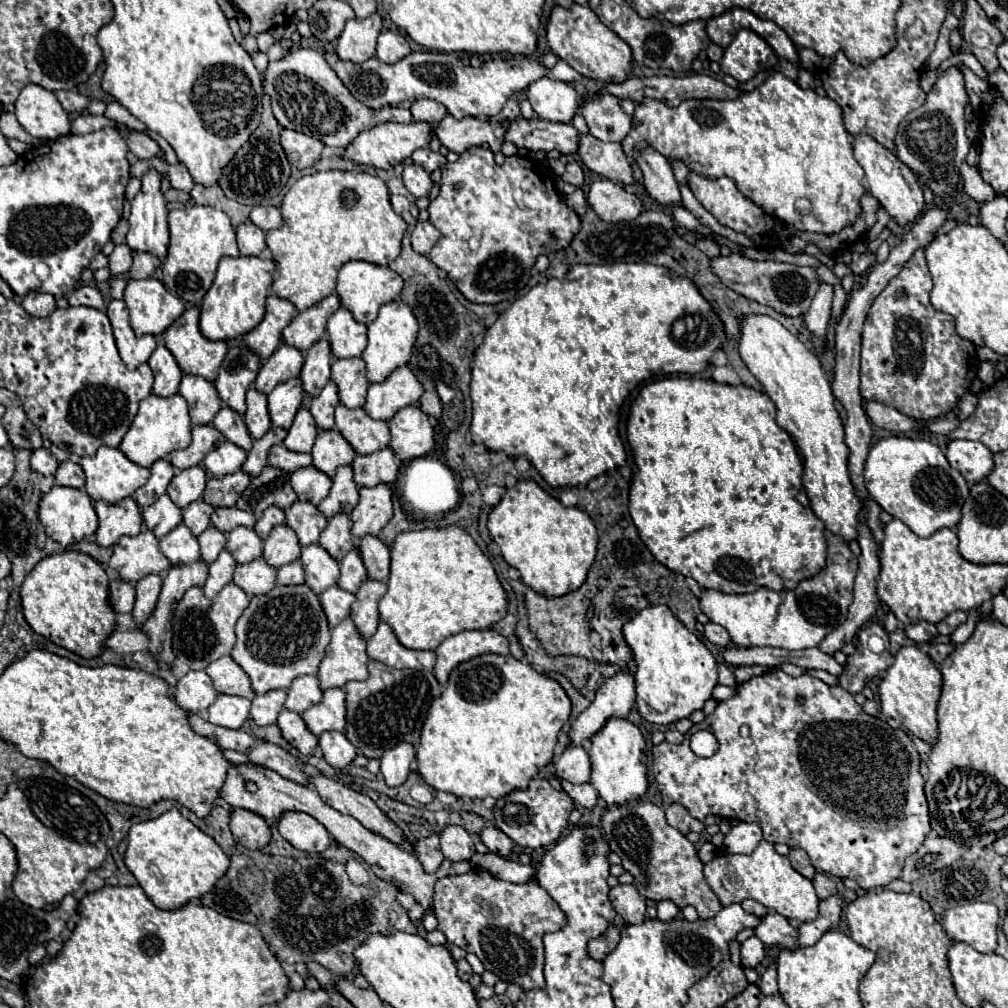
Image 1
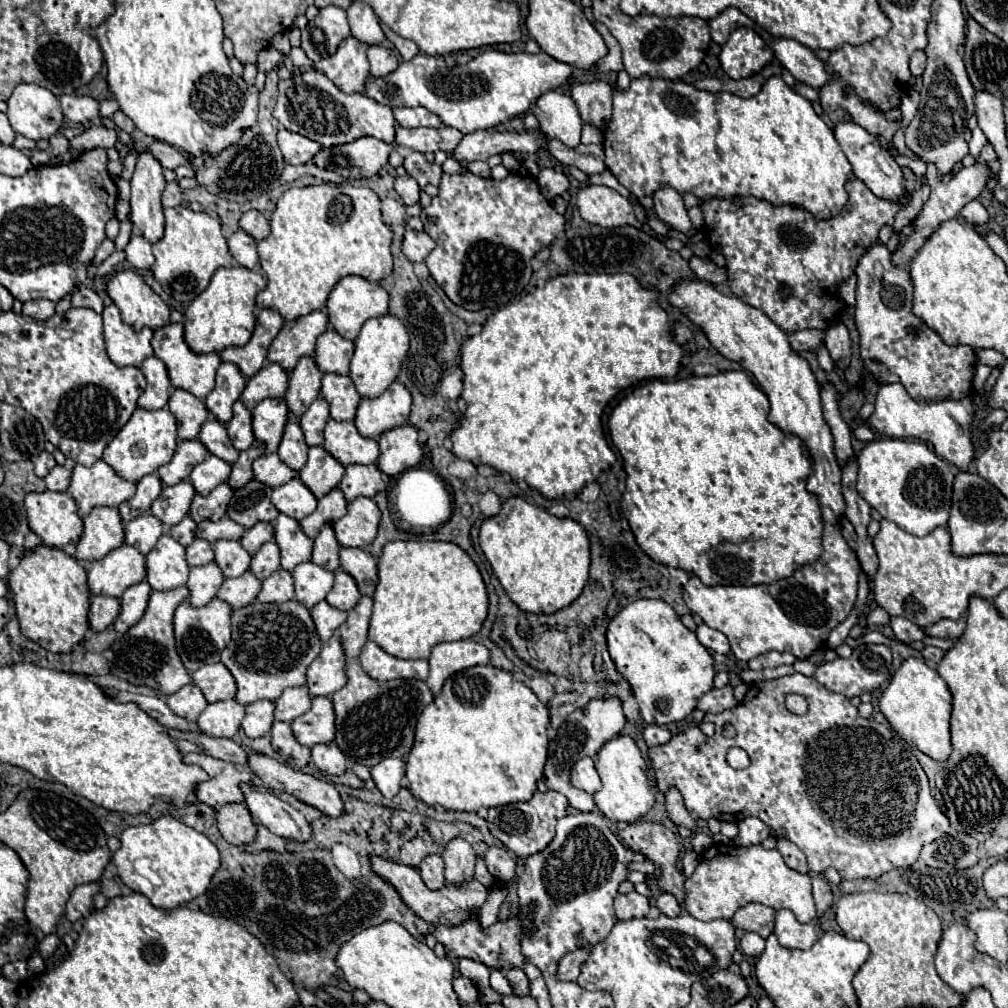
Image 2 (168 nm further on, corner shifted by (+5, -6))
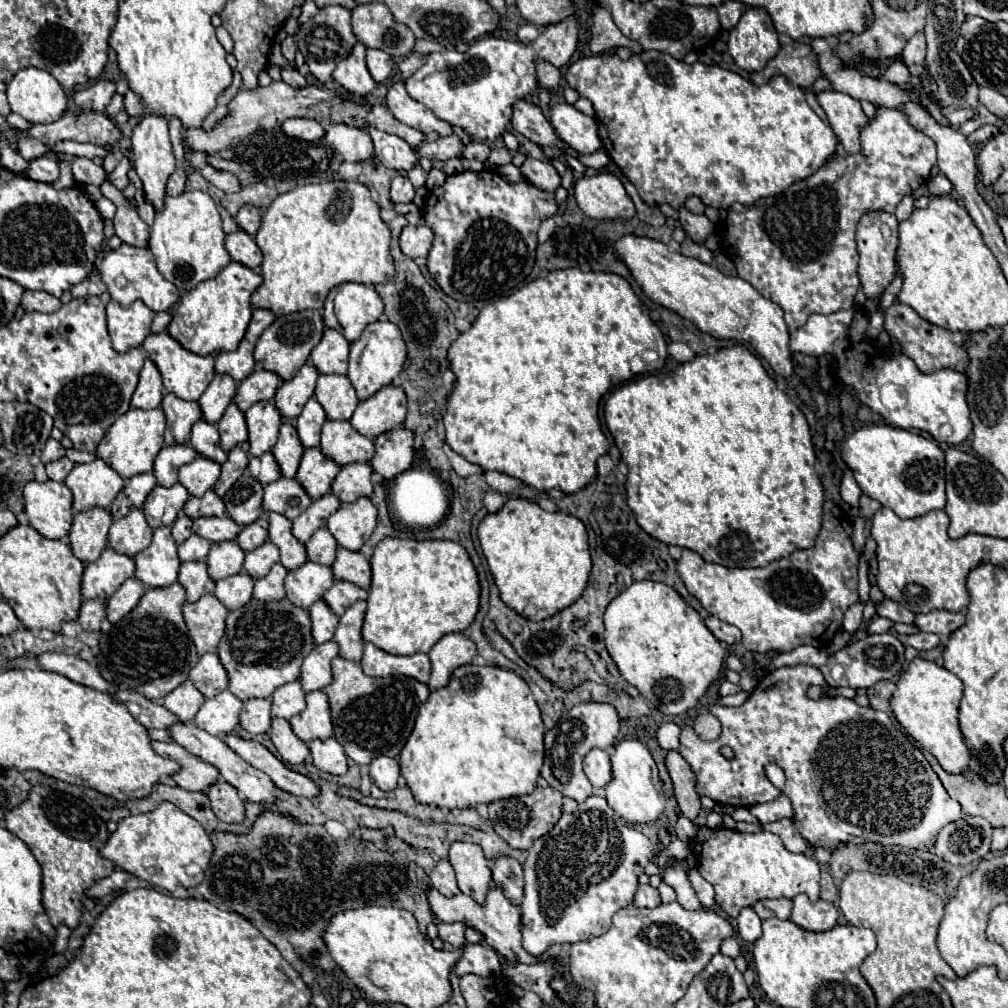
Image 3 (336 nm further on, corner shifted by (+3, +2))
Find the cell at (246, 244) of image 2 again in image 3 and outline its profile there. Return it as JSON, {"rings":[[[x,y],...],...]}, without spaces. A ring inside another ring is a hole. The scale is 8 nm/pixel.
{"rings":[[[243,229],[229,233],[225,239],[225,247],[227,247],[229,255],[233,257],[233,261],[239,261],[251,269],[257,269],[263,261],[263,253],[257,247],[255,239],[249,233],[245,233]]]}

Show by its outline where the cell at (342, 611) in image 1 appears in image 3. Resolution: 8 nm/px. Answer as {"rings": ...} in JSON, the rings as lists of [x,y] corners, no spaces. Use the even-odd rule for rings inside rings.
{"rings":[[[319,599],[319,601],[315,601],[311,605],[309,615],[311,615],[311,623],[313,623],[315,645],[321,645],[321,643],[333,639],[337,623],[339,623],[339,617],[329,609],[329,605],[323,599]]]}

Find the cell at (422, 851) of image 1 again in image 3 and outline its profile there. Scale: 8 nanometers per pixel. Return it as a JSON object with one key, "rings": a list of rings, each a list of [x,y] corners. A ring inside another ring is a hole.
{"rings":[[[447,859],[439,861],[439,863],[433,867],[429,879],[431,879],[431,887],[435,887],[435,889],[437,889],[439,893],[443,893],[445,897],[453,897],[453,895],[459,893],[457,881],[455,881],[455,871],[453,871],[453,867],[451,867],[451,863],[449,863]]]}

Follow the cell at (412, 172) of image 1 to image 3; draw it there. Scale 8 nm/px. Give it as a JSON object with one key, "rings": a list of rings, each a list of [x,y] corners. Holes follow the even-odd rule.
{"rings":[[[397,175],[391,183],[391,199],[395,203],[409,203],[409,201],[413,201],[413,197],[415,197],[415,187],[409,181],[409,177]]]}

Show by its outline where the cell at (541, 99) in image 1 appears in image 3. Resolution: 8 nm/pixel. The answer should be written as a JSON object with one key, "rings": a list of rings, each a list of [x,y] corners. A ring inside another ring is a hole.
{"rings":[[[559,101],[551,107],[551,125],[555,127],[557,135],[581,155],[601,149],[595,119],[583,115],[567,101]]]}

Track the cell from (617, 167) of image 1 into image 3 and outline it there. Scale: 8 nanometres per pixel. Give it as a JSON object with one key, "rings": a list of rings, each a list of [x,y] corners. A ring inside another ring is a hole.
{"rings":[[[517,101],[515,109],[513,109],[511,123],[513,123],[513,129],[517,133],[525,135],[529,141],[533,141],[533,143],[537,143],[541,147],[557,147],[563,153],[579,159],[579,153],[557,137],[555,129],[551,127],[551,123],[545,119],[543,111],[535,103]]]}

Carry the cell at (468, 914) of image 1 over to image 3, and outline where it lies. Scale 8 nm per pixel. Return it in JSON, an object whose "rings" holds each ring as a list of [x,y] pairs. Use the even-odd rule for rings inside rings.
{"rings":[[[439,923],[439,937],[447,943],[451,943],[455,949],[465,945],[465,925],[463,923]]]}

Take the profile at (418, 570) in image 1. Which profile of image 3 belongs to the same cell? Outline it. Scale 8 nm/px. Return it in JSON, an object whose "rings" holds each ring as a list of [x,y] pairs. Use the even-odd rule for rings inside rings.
{"rings":[[[383,539],[371,557],[371,589],[363,623],[363,639],[393,655],[427,653],[443,635],[465,631],[479,611],[479,579],[469,553],[459,543],[447,539]]]}

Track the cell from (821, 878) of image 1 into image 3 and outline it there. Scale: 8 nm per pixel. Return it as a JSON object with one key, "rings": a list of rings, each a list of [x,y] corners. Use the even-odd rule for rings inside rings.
{"rings":[[[821,871],[821,899],[831,903],[837,901],[837,885],[829,875],[829,871]]]}

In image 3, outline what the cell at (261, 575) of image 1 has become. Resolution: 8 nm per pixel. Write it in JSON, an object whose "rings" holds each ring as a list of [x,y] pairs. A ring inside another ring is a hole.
{"rings":[[[245,571],[237,573],[237,575],[231,575],[231,577],[225,577],[217,583],[217,589],[215,589],[215,597],[229,609],[239,609],[243,607],[251,595],[253,595],[253,577],[247,575]]]}

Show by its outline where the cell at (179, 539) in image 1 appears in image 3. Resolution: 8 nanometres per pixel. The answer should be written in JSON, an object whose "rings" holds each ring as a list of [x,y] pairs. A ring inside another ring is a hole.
{"rings":[[[169,527],[153,531],[151,545],[135,555],[135,565],[135,577],[147,587],[167,587],[177,581],[181,561]]]}

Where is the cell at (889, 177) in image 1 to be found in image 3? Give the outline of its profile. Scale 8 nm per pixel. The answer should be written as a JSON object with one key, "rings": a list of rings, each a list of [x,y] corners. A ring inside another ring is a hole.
{"rings":[[[823,91],[817,95],[817,99],[827,113],[829,125],[837,133],[843,149],[847,153],[859,153],[859,133],[869,121],[859,101],[839,91]]]}

